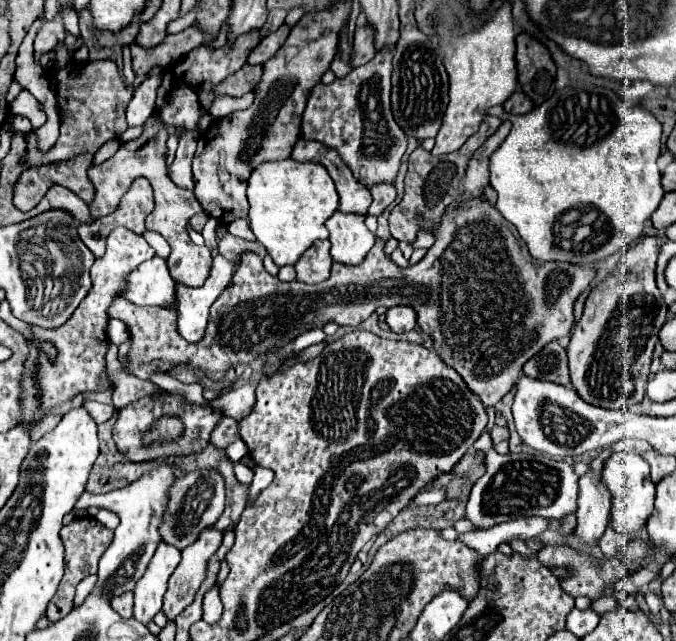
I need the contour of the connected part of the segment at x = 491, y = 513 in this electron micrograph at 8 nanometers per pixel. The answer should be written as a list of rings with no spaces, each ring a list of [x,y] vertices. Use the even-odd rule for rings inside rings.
[[[489,450],[485,454],[485,474],[475,482],[469,494],[467,502],[467,518],[477,526],[477,528],[491,528],[501,522],[509,522],[515,518],[523,516],[541,516],[541,518],[563,518],[571,512],[577,510],[578,498],[578,476],[573,470],[573,466],[565,460],[553,460],[541,454],[497,454],[495,450]]]

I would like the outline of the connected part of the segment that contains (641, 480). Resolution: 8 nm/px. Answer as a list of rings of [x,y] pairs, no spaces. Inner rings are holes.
[[[613,452],[601,470],[601,482],[609,488],[613,494],[613,528],[615,532],[623,536],[633,536],[639,528],[645,526],[647,518],[653,512],[653,498],[655,498],[655,486],[649,478],[649,464],[643,456],[639,454],[629,454],[629,452]]]

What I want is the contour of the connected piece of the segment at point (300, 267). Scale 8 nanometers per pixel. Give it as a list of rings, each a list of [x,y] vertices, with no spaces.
[[[321,240],[315,242],[295,264],[297,270],[297,280],[305,282],[305,284],[317,284],[329,278],[331,272],[331,256],[329,256],[329,240]]]

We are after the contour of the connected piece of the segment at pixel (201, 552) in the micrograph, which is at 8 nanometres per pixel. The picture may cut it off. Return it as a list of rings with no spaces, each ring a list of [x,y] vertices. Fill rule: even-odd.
[[[207,528],[199,534],[195,544],[183,550],[181,564],[169,578],[169,588],[163,598],[163,614],[167,616],[167,620],[175,622],[175,618],[193,602],[195,592],[205,578],[207,560],[221,546],[221,538],[223,534],[219,534],[215,528]]]

